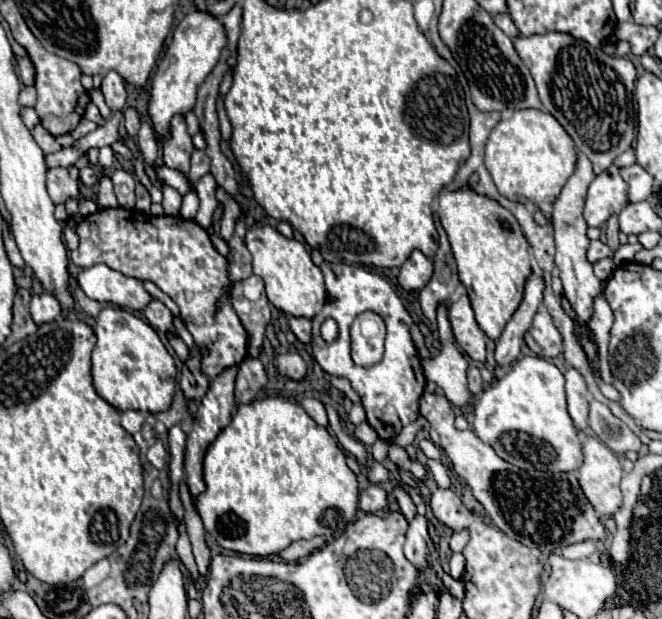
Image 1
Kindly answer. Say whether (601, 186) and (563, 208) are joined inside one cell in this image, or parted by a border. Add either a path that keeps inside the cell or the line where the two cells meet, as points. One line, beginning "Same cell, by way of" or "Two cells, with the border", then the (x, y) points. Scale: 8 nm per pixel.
Two cells, with the border (589, 227), (583, 215), (583, 209), (588, 188), (597, 175)

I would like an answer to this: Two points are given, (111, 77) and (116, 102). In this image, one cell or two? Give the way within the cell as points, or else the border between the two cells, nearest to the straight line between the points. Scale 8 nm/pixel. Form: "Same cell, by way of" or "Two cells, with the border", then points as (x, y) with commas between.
Same cell, by way of (109, 88)

